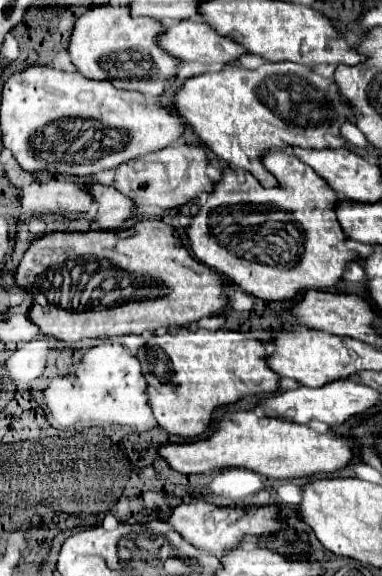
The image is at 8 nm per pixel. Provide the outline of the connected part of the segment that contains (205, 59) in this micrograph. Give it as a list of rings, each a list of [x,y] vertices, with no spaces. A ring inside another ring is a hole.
[[[199,18],[167,24],[167,32],[159,38],[159,44],[181,60],[203,64],[231,64],[247,54],[241,44],[235,44],[235,40],[227,36],[219,36],[215,28]]]

